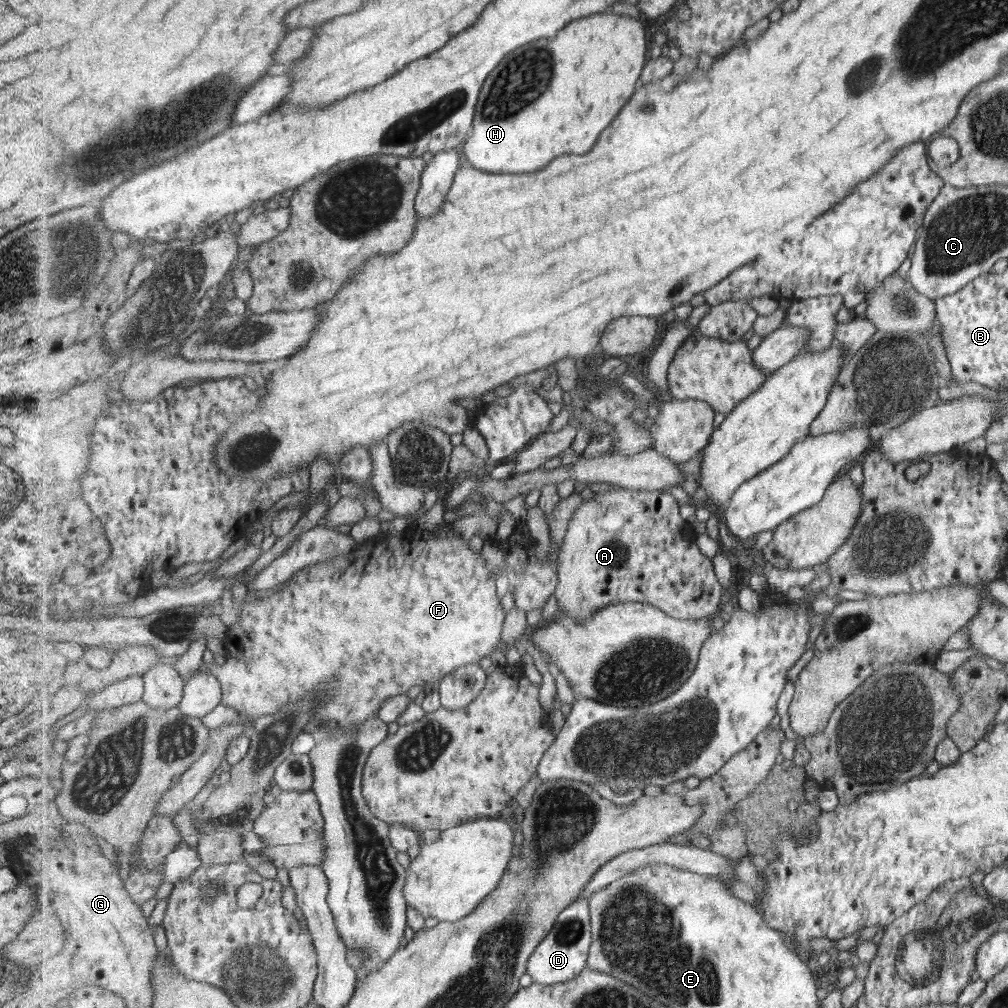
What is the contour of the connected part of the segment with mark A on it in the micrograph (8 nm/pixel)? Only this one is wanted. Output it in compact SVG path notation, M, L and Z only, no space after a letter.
M612 485L607 491L595 492L593 498L581 503L581 505L573 513L568 529L563 539L562 548L559 553L558 559L558 571L559 571L559 584L556 590L556 600L558 601L559 612L558 615L571 616L575 622L585 622L589 620L591 616L595 616L595 612L599 612L601 608L607 608L611 604L619 603L649 603L656 607L662 608L669 616L676 619L703 619L705 617L711 618L711 614L717 612L719 608L719 602L721 602L721 596L723 596L724 590L715 576L715 570L713 570L713 562L711 558L701 554L701 550L697 546L691 546L691 540L693 540L693 530L691 530L691 524L685 522L685 532L683 532L683 518L679 514L679 504L677 504L677 498L664 491L641 491L631 488L617 488L617 485Z

